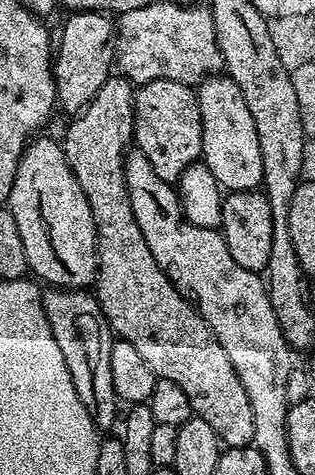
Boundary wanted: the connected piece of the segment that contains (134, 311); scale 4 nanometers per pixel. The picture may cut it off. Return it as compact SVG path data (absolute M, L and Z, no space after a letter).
M125 77L107 79L104 85L100 85L100 93L96 93L87 107L69 120L66 139L61 140L68 165L76 181L80 181L84 197L88 197L98 234L96 298L110 323L111 332L136 348L136 353L144 357L144 365L152 369L154 376L172 381L172 385L180 385L188 396L194 415L208 421L226 447L249 447L254 441L252 405L248 402L248 393L244 393L244 385L240 385L240 377L236 377L236 369L232 369L232 361L228 361L228 353L224 353L224 345L216 341L212 329L202 320L197 309L175 289L172 281L168 281L160 265L156 265L156 257L152 257L144 242L144 233L140 233L140 225L136 225L136 217L132 217L132 205L124 185L124 161L134 138L135 90L135 84Z

